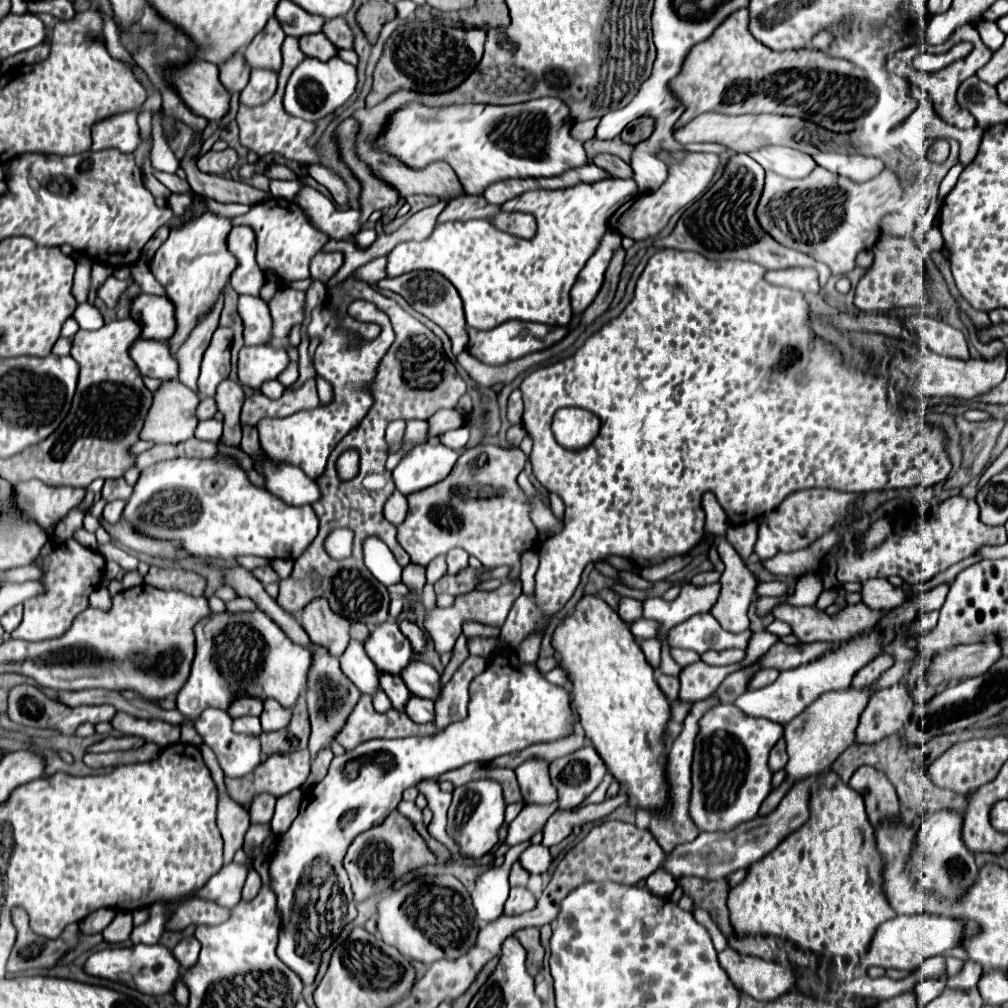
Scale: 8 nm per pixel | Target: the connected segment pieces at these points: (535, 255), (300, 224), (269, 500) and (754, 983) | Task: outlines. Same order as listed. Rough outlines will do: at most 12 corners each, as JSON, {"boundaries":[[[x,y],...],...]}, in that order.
{"boundaries":[[[632,178],[524,192],[532,240],[486,218],[400,242],[386,274],[440,272],[470,328],[568,326],[572,284]],[[270,198],[238,216],[258,266],[282,286],[310,277],[329,240],[296,202]],[[238,458],[146,468],[124,524],[200,558],[296,560],[312,506]],[[732,948],[718,958],[734,986],[754,1000],[776,1000],[794,972]]]}

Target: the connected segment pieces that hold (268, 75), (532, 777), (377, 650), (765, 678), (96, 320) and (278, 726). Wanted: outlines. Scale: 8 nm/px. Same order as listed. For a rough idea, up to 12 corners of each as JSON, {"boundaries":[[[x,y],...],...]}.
{"boundaries":[[[254,68],[240,94],[246,106],[264,104],[274,96],[278,72]],[[530,758],[514,772],[526,804],[550,804],[556,788],[546,760]],[[396,622],[372,630],[370,660],[380,672],[400,676],[414,660]],[[762,668],[748,688],[764,688],[778,678],[778,670]],[[88,302],[78,304],[72,318],[80,330],[104,326],[102,314]],[[264,700],[260,716],[264,732],[288,728],[290,708],[280,708],[276,700]]]}

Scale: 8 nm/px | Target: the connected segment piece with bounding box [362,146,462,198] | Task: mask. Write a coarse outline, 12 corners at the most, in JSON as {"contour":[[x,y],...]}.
{"contour":[[362,150],[362,160],[400,198],[428,194],[438,198],[462,192],[444,160],[426,168],[382,152]]}

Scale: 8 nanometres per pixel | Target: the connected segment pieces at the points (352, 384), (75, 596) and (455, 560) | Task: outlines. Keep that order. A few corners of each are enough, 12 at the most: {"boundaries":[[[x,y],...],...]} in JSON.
{"boundaries":[[[320,304],[306,328],[330,404],[258,424],[274,464],[320,478],[336,444],[374,404],[394,342],[346,330]],[[74,538],[38,556],[48,594],[12,638],[62,636],[88,608],[104,560]],[[448,552],[448,572],[458,574],[468,566],[468,552]]]}

